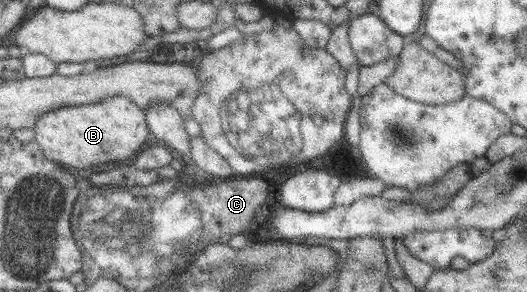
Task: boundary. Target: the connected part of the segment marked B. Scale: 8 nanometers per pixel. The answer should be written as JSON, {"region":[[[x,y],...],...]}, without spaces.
{"region":[[[119,94],[95,103],[55,108],[41,114],[31,129],[34,130],[33,140],[44,158],[72,168],[88,168],[104,162],[130,162],[140,152],[149,134],[144,111]]]}

